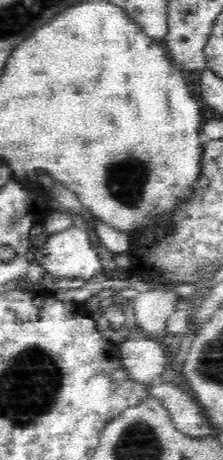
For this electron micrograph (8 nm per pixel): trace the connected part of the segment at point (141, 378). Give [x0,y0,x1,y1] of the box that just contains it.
[118,330,166,385]

